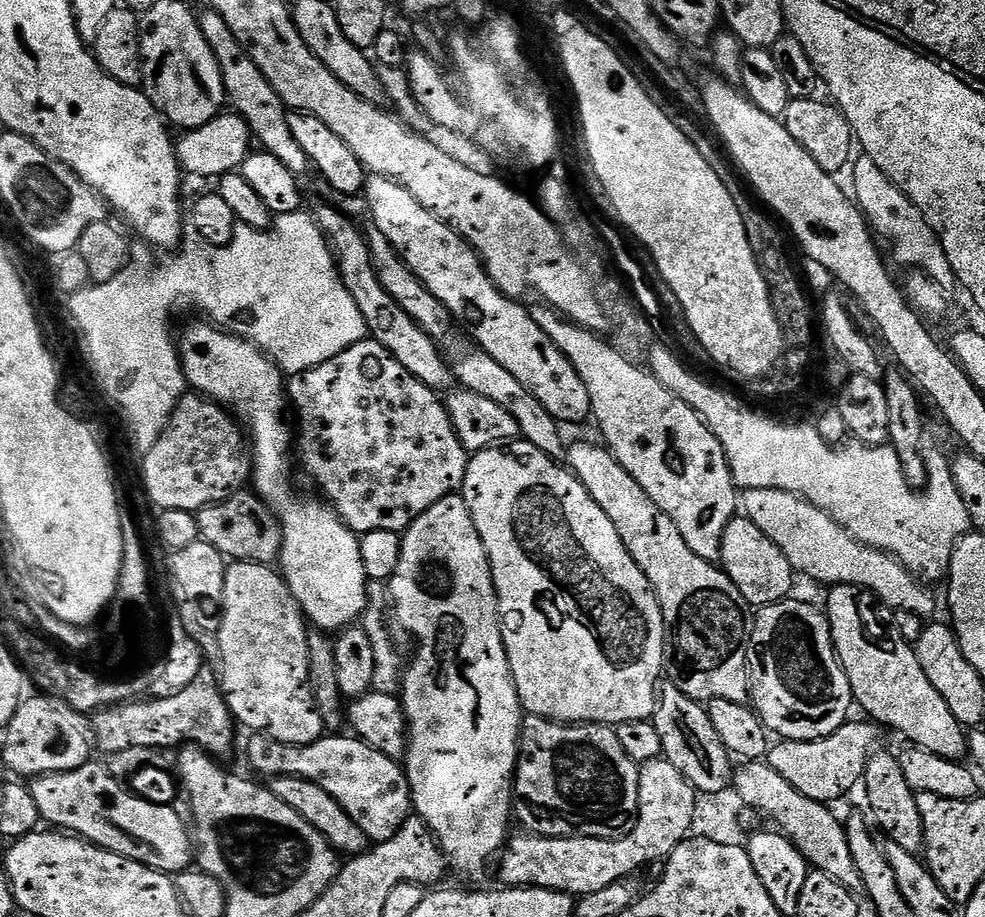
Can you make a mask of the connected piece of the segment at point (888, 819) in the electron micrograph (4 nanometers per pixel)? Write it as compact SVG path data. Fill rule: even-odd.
M877 751L868 759L864 771L862 789L868 795L868 804L872 807L871 819L881 833L885 832L888 840L898 842L902 850L910 850L917 854L924 851L924 827L922 814L918 814L916 793L913 792L910 782L906 782L906 774L902 774L902 766L895 755Z

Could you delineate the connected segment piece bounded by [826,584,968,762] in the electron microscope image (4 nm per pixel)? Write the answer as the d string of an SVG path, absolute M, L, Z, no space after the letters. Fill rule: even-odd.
M837 584L828 596L826 615L832 631L832 641L836 647L836 657L840 659L842 670L850 682L852 699L869 712L877 725L885 724L900 736L908 739L909 745L924 748L930 754L944 760L959 762L968 756L968 732L963 724L950 714L950 706L942 699L942 694L934 690L930 678L916 657L916 649L908 642L879 644L868 637L864 629L864 616L860 613L858 589L853 584Z

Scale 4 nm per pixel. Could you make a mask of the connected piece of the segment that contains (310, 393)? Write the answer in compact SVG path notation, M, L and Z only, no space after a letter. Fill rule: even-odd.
M366 338L362 342L342 350L342 354L338 354L310 370L295 373L287 381L286 396L291 407L292 404L296 407L296 420L300 423L300 432L298 428L299 467L301 464L305 474L324 491L323 499L336 509L340 519L344 521L344 525L351 528L353 532L363 534L374 530L390 530L403 533L426 510L430 510L430 506L434 506L442 498L459 493L463 489L470 453L462 446L462 442L450 422L445 401L431 388L418 382L418 378L414 378L414 374L406 371L402 362L393 358L377 340Z

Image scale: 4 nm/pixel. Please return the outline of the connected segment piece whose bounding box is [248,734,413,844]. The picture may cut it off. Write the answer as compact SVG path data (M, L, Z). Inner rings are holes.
M252 734L248 740L248 760L254 771L267 778L300 776L322 786L322 790L362 826L369 841L381 844L394 838L413 811L407 771L355 736L336 735L340 734L325 734L312 744L283 744L263 734Z

